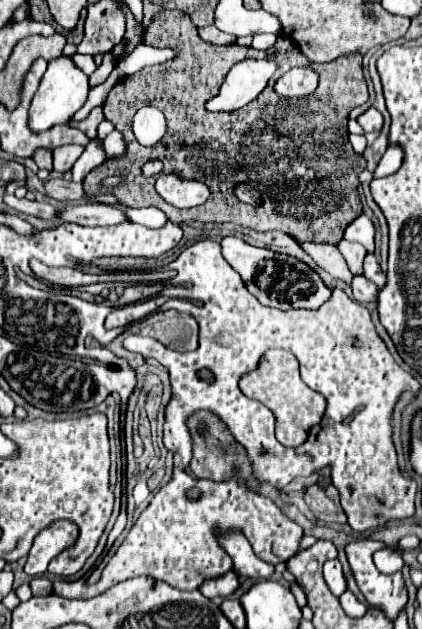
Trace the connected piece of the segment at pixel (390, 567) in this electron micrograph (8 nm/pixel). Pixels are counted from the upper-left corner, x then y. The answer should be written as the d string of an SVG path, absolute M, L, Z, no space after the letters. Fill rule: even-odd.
M385 549L385 551L375 551L373 553L373 561L375 561L375 565L377 565L377 569L381 571L381 573L395 573L395 571L399 571L401 569L401 559L397 559L397 555L395 555L395 551L391 551L391 549Z

